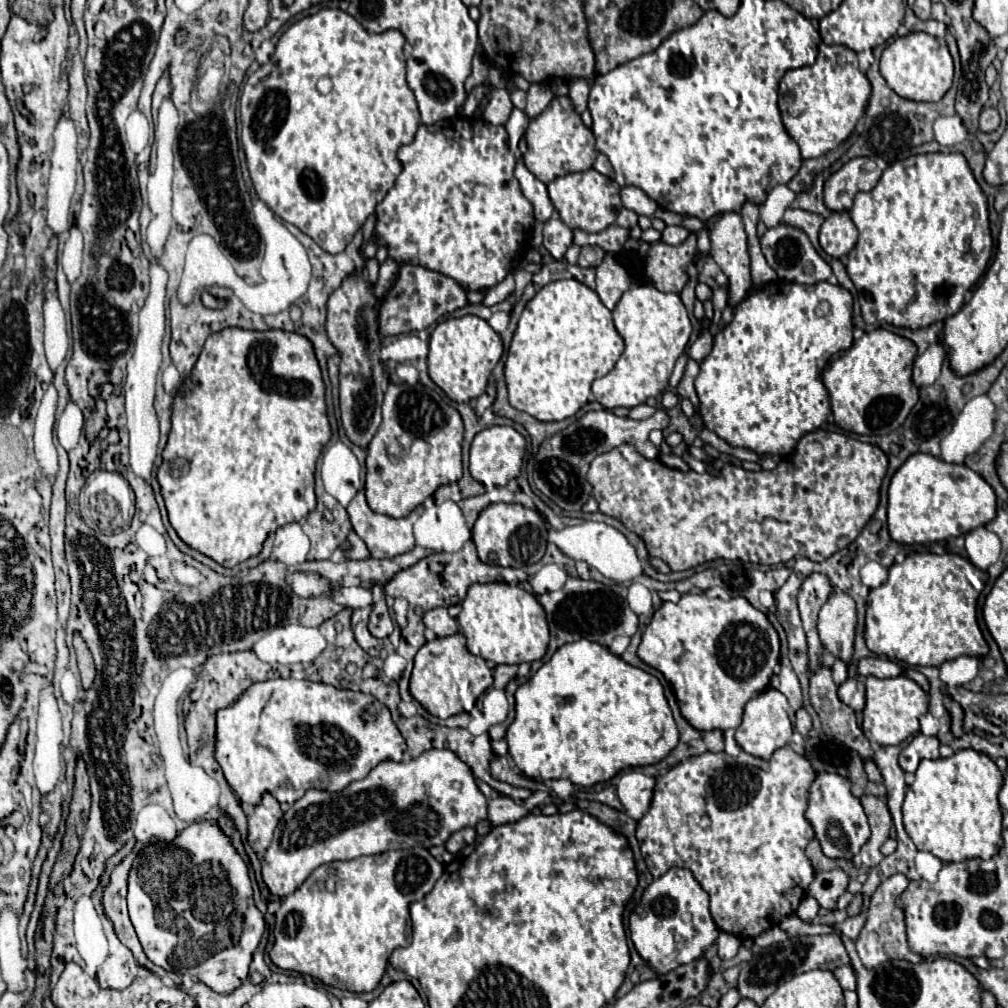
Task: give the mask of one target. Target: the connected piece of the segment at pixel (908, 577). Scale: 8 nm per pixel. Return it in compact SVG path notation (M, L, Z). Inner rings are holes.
M909 554L901 564L893 564L889 568L887 582L869 590L865 618L867 648L875 654L885 654L887 658L905 662L909 666L939 666L941 662L955 660L959 656L985 656L989 648L977 626L977 598L985 588L985 580L987 572L975 568L959 554Z

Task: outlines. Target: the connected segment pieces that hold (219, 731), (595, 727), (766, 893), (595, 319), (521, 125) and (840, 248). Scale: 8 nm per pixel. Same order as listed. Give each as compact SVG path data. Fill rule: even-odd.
M273 678L251 684L229 708L215 714L215 760L223 768L225 780L237 798L245 804L259 804L263 792L271 792L279 802L293 804L307 790L339 792L355 780L363 780L377 764L385 760L401 762L405 740L391 720L385 704L371 694L335 688L323 682ZM365 708L371 718L365 720Z
M591 640L563 644L531 680L519 686L515 700L517 714L513 724L507 728L505 740L515 764L533 780L567 778L577 786L595 786L611 780L625 768L647 766L663 760L679 742L679 732L659 680Z
M789 746L779 748L769 760L741 750L735 758L725 752L705 752L679 762L667 774L657 776L651 808L637 822L637 840L647 870L653 878L659 878L673 866L691 870L711 896L711 916L717 928L741 940L757 938L797 910L815 876L811 860L805 854L807 844L815 836L805 820L807 788L813 778L811 764Z
M577 280L551 282L529 300L513 334L505 362L509 402L541 422L575 416L591 398L591 382L605 376L623 350L611 310L603 306L595 290Z
M513 110L511 118L509 118L507 124L505 124L509 137L509 147L513 151L518 151L519 140L521 140L521 136L525 134L525 128L527 128L527 126L529 126L529 120L527 120L525 112L523 112L523 110Z
M833 212L819 230L819 244L831 258L843 260L857 244L857 228L849 212Z

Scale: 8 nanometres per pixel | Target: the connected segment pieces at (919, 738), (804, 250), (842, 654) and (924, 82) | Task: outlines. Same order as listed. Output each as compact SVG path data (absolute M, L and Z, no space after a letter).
M917 734L899 754L899 764L905 772L915 772L923 758L939 758L939 740L935 736Z
M779 224L775 228L769 228L761 238L761 250L767 258L767 264L777 272L777 276L781 280L791 280L797 284L817 284L817 282L823 282L831 276L829 264L817 254L817 250L811 246L809 238L793 226Z
M833 590L829 600L823 604L819 612L817 630L821 642L829 652L841 658L845 664L851 662L853 654L853 638L855 638L855 604L847 592Z
M911 32L903 38L895 38L881 54L881 76L889 88L901 98L915 102L937 102L953 84L953 58L947 46L925 32Z

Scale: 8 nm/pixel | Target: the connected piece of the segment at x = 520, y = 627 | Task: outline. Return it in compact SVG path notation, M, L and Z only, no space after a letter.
M505 582L473 584L463 600L463 610L457 616L457 624L467 638L467 650L491 664L521 664L541 660L549 644L549 628L545 610L537 598L525 592L521 586L509 586Z

